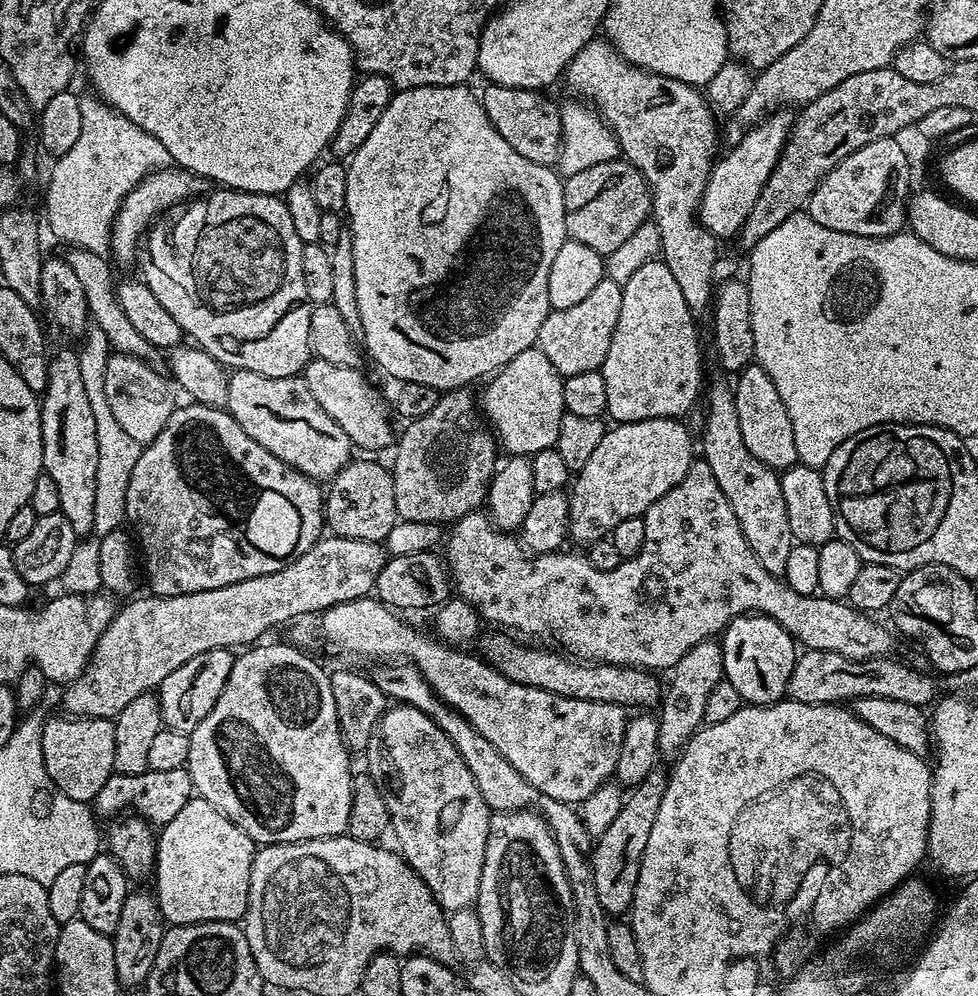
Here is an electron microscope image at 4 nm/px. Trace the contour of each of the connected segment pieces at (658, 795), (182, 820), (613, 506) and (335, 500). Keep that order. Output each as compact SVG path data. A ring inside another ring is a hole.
M657 770L646 774L646 778L641 780L625 795L622 810L618 810L618 818L610 822L610 826L602 832L600 836L595 837L592 846L592 881L594 890L598 890L598 902L602 902L604 911L609 917L620 918L620 916L629 911L632 907L634 890L638 886L638 870L642 862L642 853L646 851L646 842L650 839L650 826L654 826L654 817L658 815L658 806L662 806L662 794L668 785L668 772Z
M193 798L182 806L179 814L159 829L156 842L156 867L154 869L154 895L169 925L201 924L211 920L240 922L248 905L250 894L250 870L256 857L258 845L226 814L222 814L210 802Z
M650 418L642 422L616 424L605 431L602 442L594 449L593 456L586 461L586 466L582 466L580 472L575 473L570 484L568 534L573 541L576 539L583 546L591 546L594 541L605 539L612 533L614 526L618 526L618 522L643 516L647 508L654 506L654 502L658 502L658 498L666 494L666 490L682 482L694 459L692 436L684 423L680 418Z
M372 458L353 459L334 476L325 493L325 525L338 537L381 543L399 519L391 471Z

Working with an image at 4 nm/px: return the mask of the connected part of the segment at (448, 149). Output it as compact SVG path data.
M455 84L397 91L386 106L386 114L378 118L378 126L370 130L370 138L358 146L346 164L344 212L346 228L352 233L354 246L354 286L358 290L358 314L362 314L363 347L367 355L368 352L372 355L373 362L382 371L389 372L396 382L422 382L437 390L462 388L472 386L475 380L483 381L518 358L522 350L539 341L542 322L546 322L550 311L550 298L546 298L550 265L568 239L564 180L549 165L522 158L522 154L518 154L518 150L514 150L498 130L494 130L490 118L486 118L486 110L480 105L479 95L470 89Z

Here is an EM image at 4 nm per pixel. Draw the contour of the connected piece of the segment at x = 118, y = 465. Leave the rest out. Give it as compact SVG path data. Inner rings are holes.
M85 324L82 339L76 357L82 370L82 387L86 389L86 398L90 398L90 410L94 410L94 426L98 430L98 476L94 478L94 498L97 502L108 500L107 527L116 530L125 523L126 486L130 486L130 470L134 470L134 462L138 462L142 445L122 430L106 403L106 362L114 349L108 344L106 334L102 334L102 326Z

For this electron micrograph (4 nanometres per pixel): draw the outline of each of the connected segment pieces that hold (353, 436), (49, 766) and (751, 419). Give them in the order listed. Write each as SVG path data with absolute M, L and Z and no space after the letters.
M313 358L305 366L302 375L306 386L310 386L310 394L314 394L314 398L318 401L318 406L322 406L322 410L326 410L326 414L330 414L330 418L334 418L334 422L338 422L338 426L342 426L342 434L346 434L346 438L350 438L353 449L360 451L361 448L364 451L361 453L376 454L372 452L380 452L383 448L391 449L393 447L393 417L390 415L389 405L388 408L384 405L384 400L376 393L375 386L362 373L360 368L340 368L331 362Z
M64 714L56 715L45 719L42 730L42 762L46 762L46 774L50 774L54 786L58 786L66 798L95 801L98 790L102 790L102 786L106 786L106 782L114 775L114 723L112 720L89 716L69 718Z
M758 363L747 364L734 380L736 405L738 406L738 426L742 426L742 438L750 454L766 466L777 470L792 467L797 463L794 446L794 426L790 426L790 414L786 414L786 405L778 394L770 374L762 370Z

